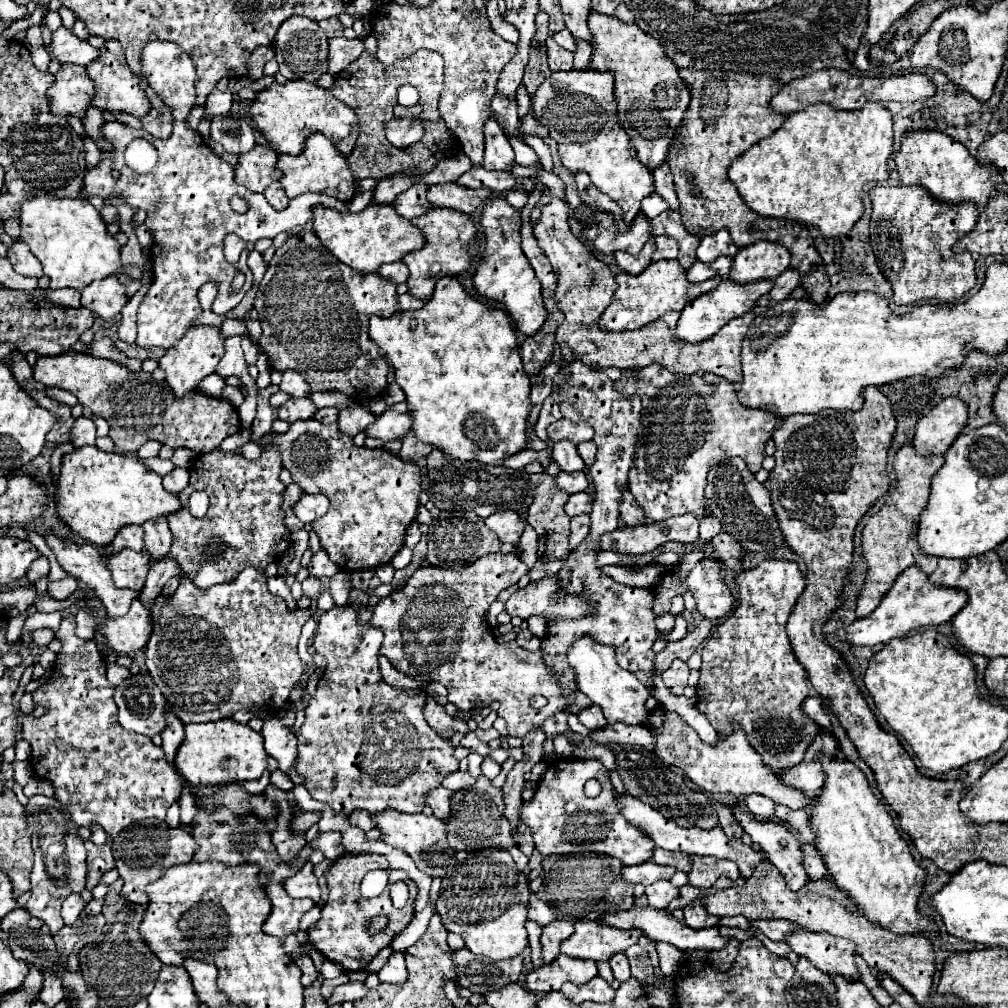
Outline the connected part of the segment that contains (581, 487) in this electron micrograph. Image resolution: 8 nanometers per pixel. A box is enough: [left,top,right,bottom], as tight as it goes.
[556,472,590,494]

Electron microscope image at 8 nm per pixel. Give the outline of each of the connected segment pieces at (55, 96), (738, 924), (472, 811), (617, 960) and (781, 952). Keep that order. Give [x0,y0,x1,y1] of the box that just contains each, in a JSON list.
[[48,66,94,118],[719,916,749,929],[446,776,520,856],[610,954,630,982],[754,932,790,957]]

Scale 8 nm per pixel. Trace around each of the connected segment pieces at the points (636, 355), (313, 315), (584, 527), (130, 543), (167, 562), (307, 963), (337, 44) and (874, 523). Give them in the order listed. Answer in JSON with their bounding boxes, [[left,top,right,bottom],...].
[[534,198,756,382],[254,230,400,402],[568,516,590,548],[112,526,144,554],[140,558,184,608],[293,956,318,986],[328,38,364,76],[856,442,944,618]]

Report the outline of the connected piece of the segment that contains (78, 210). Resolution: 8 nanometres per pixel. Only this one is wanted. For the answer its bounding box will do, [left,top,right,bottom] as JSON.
[20,196,122,290]

